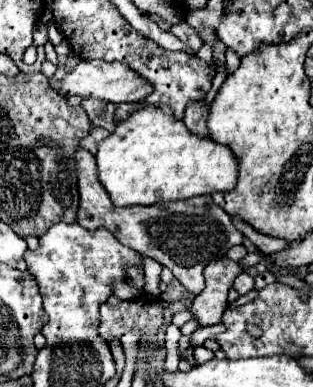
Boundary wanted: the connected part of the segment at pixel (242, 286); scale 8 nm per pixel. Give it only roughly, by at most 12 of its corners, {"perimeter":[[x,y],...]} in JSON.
{"perimeter":[[242,271],[234,289],[246,295],[254,289],[254,277],[248,271]]}

